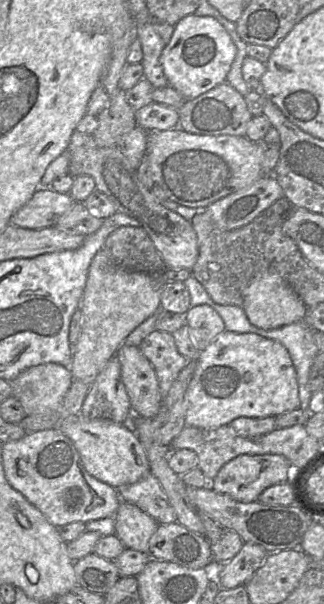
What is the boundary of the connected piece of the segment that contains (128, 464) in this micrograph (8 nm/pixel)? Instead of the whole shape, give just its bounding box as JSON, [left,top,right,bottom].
[57,415,150,489]

